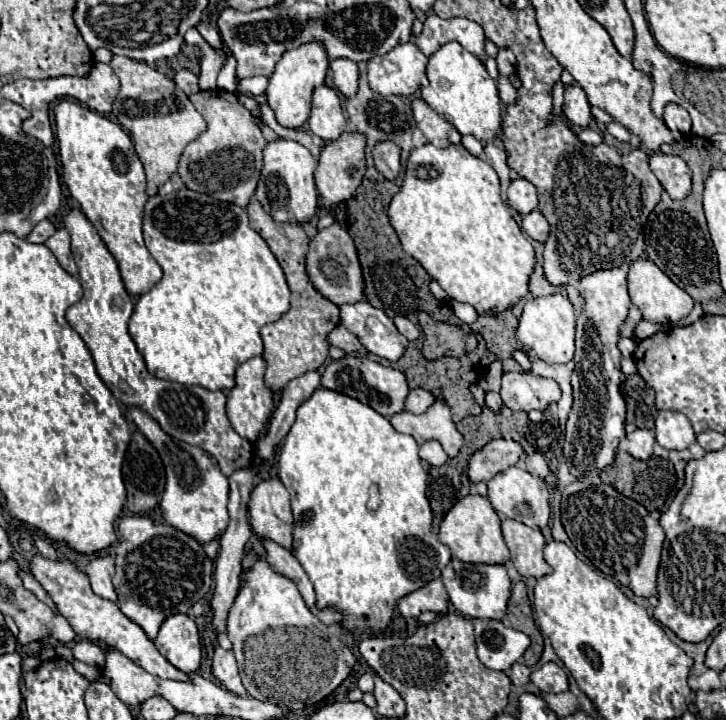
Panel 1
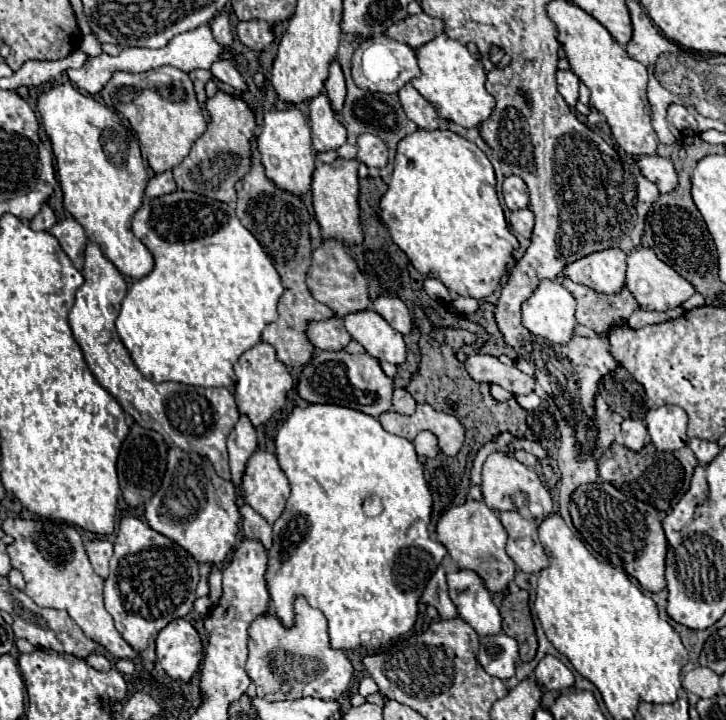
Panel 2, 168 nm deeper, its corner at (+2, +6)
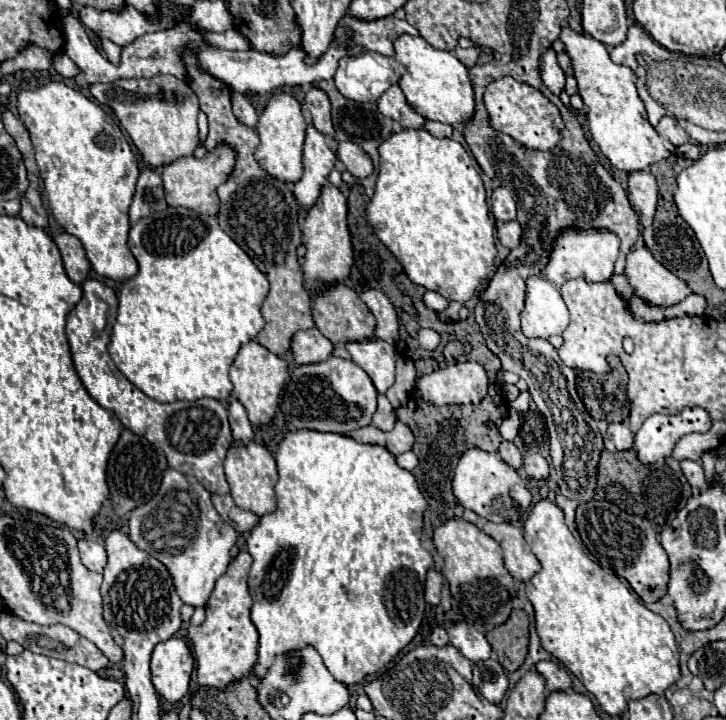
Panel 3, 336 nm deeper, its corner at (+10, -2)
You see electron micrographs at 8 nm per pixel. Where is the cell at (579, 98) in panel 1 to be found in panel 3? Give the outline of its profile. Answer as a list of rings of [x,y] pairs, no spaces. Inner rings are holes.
[[[548,50],[548,52],[542,54],[540,74],[542,74],[542,82],[546,84],[546,88],[548,88],[554,96],[560,96],[560,92],[564,90],[566,76],[564,76],[564,72],[560,70],[560,66],[558,66],[558,62],[556,62],[554,50]]]

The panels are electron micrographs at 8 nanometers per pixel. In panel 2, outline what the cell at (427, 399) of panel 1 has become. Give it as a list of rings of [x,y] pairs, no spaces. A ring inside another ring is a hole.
[[[402,388],[394,390],[394,396],[392,396],[392,410],[394,412],[410,416],[414,412],[414,408],[416,408],[416,402],[406,390],[402,390]]]

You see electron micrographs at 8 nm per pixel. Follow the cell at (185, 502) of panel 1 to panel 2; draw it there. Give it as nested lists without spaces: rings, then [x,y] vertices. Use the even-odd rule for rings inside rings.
[[[180,448],[168,450],[168,468],[162,486],[146,504],[144,516],[150,528],[186,548],[198,564],[216,566],[224,562],[238,540],[240,512],[236,506],[236,486],[222,480],[206,458]]]

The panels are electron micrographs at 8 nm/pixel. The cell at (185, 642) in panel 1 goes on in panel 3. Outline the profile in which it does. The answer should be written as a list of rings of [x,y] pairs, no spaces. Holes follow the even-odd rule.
[[[172,636],[156,644],[150,668],[152,684],[164,700],[178,702],[188,694],[194,658],[182,638]]]

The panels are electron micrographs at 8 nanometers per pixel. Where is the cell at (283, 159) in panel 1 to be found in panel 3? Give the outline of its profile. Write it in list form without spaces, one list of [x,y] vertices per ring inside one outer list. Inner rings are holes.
[[[290,94],[274,96],[258,120],[258,136],[260,144],[254,150],[254,158],[258,164],[276,180],[294,184],[302,178],[302,144],[304,144],[304,130],[306,120],[302,116],[300,104]]]

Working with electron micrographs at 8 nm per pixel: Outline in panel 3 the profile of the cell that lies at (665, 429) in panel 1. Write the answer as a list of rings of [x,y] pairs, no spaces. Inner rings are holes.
[[[686,408],[680,414],[652,414],[636,432],[634,448],[642,464],[654,464],[672,454],[676,442],[690,432],[710,430],[710,416],[704,408]]]

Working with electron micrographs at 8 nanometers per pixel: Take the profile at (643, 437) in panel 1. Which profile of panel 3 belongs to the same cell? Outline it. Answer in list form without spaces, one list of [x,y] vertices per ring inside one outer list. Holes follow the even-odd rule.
[[[610,424],[608,438],[614,442],[616,450],[628,450],[634,444],[634,432],[626,424]]]

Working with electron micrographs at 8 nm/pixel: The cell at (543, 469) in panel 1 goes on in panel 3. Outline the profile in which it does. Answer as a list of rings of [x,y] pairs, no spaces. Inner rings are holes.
[[[502,442],[500,444],[500,456],[502,456],[502,460],[508,464],[508,466],[512,466],[514,470],[518,470],[522,464],[524,464],[524,460],[522,460],[522,452],[512,444],[512,442]]]

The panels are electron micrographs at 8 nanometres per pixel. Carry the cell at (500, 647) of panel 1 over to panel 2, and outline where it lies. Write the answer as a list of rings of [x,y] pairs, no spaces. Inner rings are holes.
[[[504,632],[496,636],[484,636],[480,640],[478,662],[490,676],[498,676],[500,680],[512,678],[516,660],[518,660],[518,644]]]

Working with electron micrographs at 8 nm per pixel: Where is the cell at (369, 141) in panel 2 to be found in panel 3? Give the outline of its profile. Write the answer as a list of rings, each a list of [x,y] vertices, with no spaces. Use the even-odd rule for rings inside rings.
[[[342,142],[342,144],[338,144],[338,152],[336,154],[344,162],[344,166],[348,168],[348,172],[352,176],[356,176],[356,178],[366,178],[366,176],[370,176],[374,172],[370,156],[358,144]]]

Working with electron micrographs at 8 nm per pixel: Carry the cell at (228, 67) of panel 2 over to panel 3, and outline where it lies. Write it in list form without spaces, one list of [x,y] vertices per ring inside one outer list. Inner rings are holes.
[[[232,90],[232,110],[234,110],[236,118],[238,118],[242,124],[246,124],[246,126],[250,126],[250,128],[256,128],[258,116],[256,116],[256,112],[254,112],[252,100],[248,100],[246,94]]]

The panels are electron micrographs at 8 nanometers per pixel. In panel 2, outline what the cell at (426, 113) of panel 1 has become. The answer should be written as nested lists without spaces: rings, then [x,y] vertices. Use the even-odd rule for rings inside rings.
[[[406,84],[400,88],[398,92],[398,98],[400,98],[400,104],[406,112],[406,116],[418,126],[418,128],[424,128],[424,130],[436,130],[436,128],[448,128],[448,120],[442,120],[438,116],[438,112],[434,110],[434,106],[424,100],[420,96],[420,92],[412,86],[412,84]]]

